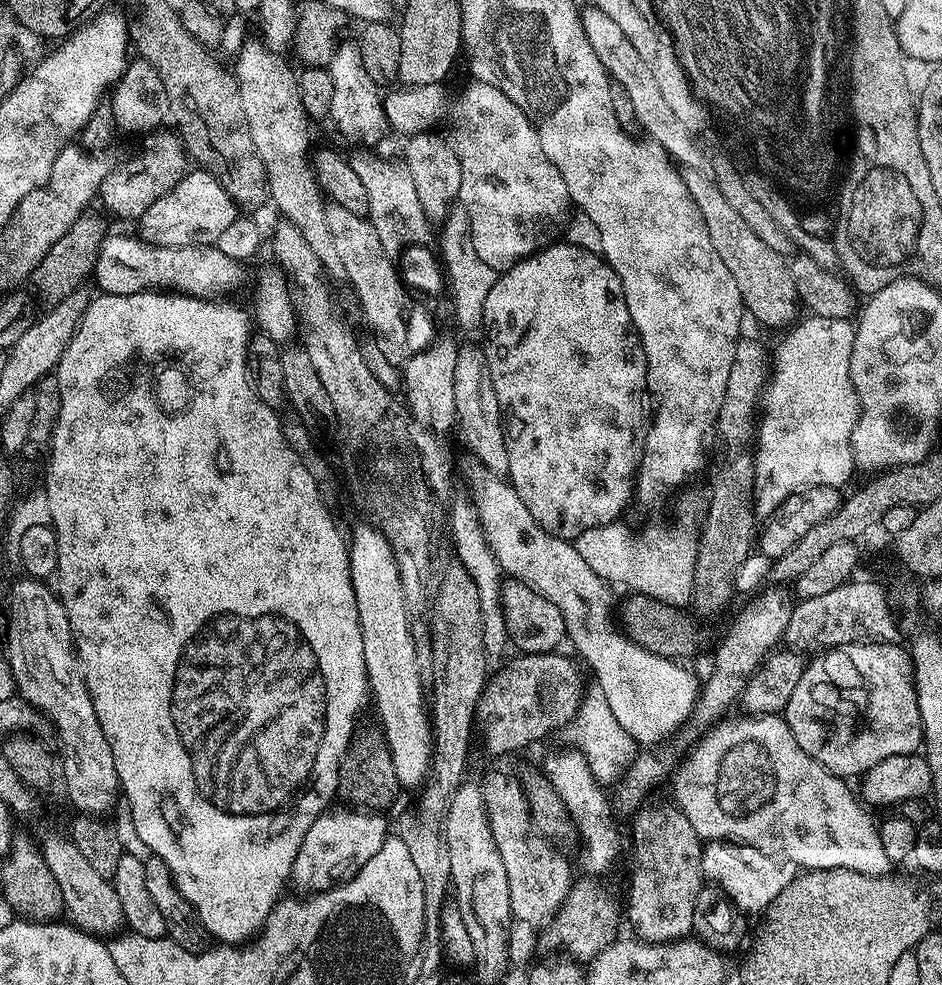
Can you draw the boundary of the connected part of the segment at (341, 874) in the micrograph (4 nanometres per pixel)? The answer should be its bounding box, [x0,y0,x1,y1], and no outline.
[291,810,390,894]

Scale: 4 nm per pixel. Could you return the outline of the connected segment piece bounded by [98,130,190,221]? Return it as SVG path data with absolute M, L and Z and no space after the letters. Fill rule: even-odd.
M156 130L147 137L144 149L133 160L117 166L108 172L98 184L98 196L112 207L113 212L124 220L135 221L150 206L150 202L158 202L162 194L166 194L189 171L190 157L184 151L184 143L175 131Z

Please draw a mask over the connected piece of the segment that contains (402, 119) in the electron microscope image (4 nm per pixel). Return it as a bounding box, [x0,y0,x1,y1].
[383,79,574,270]

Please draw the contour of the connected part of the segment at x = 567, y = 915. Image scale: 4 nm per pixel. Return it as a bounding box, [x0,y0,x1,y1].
[538,878,622,962]

